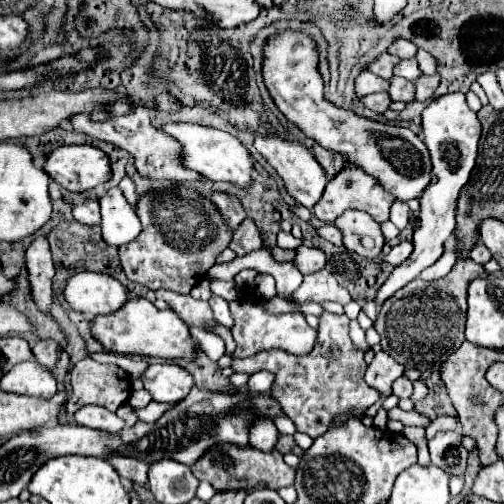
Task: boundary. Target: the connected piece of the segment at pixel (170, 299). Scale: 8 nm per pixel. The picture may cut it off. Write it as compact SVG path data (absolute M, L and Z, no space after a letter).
M158 290L156 292L158 298L166 300L168 306L186 322L204 328L204 320L212 320L212 310L208 306L208 302L202 300L194 300L192 296L184 296L184 294L176 294L170 290Z

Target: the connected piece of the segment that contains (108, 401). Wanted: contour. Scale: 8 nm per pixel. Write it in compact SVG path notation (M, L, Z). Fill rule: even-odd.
M82 358L72 372L72 398L66 404L68 416L86 404L98 404L116 412L132 394L130 376L116 364L98 364L92 358Z

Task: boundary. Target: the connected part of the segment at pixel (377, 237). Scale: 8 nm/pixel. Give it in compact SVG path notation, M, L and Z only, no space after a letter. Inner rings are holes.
M346 210L336 222L344 232L344 246L364 258L378 258L382 254L384 236L380 224L362 210Z

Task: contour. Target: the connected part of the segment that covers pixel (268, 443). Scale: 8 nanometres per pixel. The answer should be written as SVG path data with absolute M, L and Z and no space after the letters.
M266 418L256 420L250 430L250 446L258 448L262 452L274 452L278 438L280 438L278 428L274 426L274 422L270 422Z

